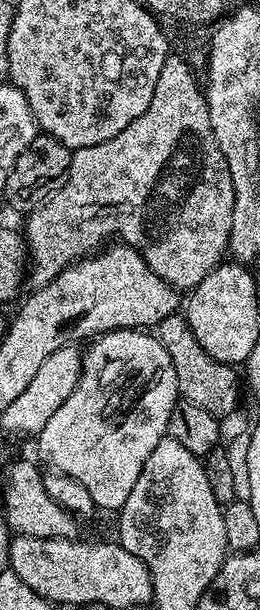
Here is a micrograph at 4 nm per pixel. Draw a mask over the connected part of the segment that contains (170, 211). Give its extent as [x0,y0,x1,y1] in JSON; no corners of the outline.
[26,56,234,292]

